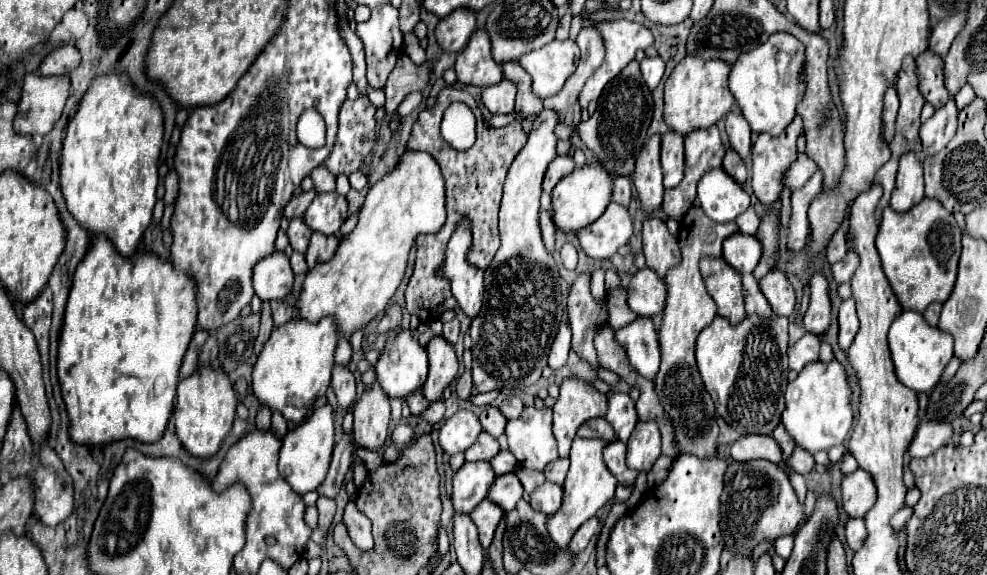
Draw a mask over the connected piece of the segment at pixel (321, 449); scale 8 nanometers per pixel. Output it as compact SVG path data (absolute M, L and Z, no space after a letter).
M324 405L324 407L316 409L296 429L288 431L288 435L282 439L278 471L288 481L292 491L296 491L298 495L314 491L328 473L332 449L334 449L334 417L332 417L332 407Z

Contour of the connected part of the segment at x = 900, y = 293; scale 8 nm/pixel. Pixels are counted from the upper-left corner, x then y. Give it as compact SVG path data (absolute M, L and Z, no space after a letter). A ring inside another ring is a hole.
M922 199L906 213L896 213L886 207L876 235L876 249L880 253L886 279L902 309L924 313L930 303L944 303L950 297L960 257L960 227L956 225L952 213L948 213L936 199ZM942 243L952 243L952 253L946 263L940 261L938 253Z

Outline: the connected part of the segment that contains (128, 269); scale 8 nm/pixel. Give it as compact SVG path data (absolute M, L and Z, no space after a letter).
M96 237L94 245L90 245L86 257L80 261L80 265L76 269L74 285L70 289L70 297L68 297L68 305L66 305L60 347L58 347L58 381L60 381L62 399L64 399L64 405L68 411L68 419L70 419L72 443L76 443L76 445L104 445L104 443L114 443L114 441L122 441L122 439L156 443L164 435L164 429L168 425L168 419L170 419L170 413L174 407L180 365L182 365L184 353L188 349L188 343L194 335L194 329L196 329L196 283L194 281L190 281L184 273L174 269L172 263L166 263L160 257L154 257L150 253L136 253L134 257L124 259L112 249L112 243L108 243L106 237Z

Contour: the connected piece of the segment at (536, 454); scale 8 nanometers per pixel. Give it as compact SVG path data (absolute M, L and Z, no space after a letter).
M524 407L516 421L506 423L510 451L526 469L544 471L550 461L558 459L556 439L552 433L550 407Z

